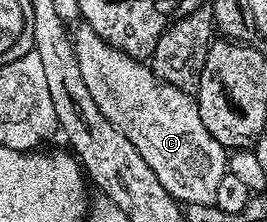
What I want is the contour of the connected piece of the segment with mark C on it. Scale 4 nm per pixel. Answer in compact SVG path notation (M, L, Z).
M82 23L79 26L72 33L76 60L80 63L85 86L104 118L136 147L168 195L186 205L214 205L220 179L224 179L228 171L228 153L220 143L216 143L216 139L212 139L212 135L208 135L208 127L204 127L204 119L200 119L197 100L191 94L164 83L145 60L130 57L100 39L100 35L96 35L90 25Z

